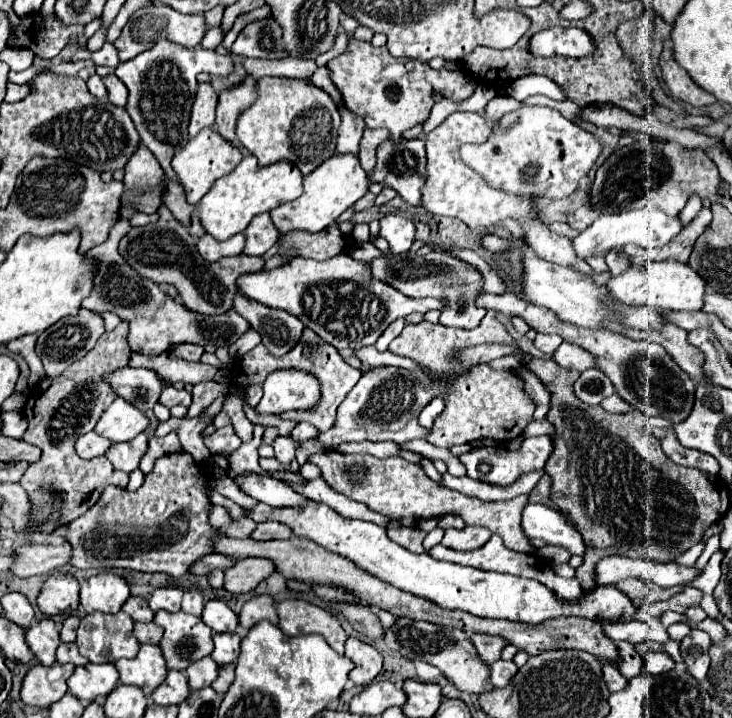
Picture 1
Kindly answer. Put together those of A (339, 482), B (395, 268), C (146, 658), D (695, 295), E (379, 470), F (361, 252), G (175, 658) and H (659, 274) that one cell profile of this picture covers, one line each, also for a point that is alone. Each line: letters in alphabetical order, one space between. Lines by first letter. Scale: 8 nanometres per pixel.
A E
B
C
D H
F
G

